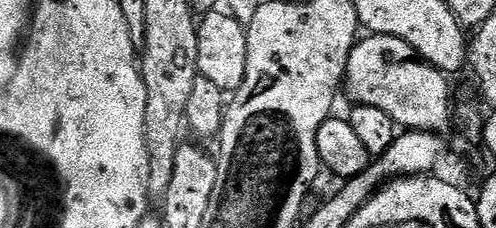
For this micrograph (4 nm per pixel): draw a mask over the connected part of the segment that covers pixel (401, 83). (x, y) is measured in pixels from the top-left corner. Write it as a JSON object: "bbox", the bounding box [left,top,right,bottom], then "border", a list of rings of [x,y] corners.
{"bbox":[343,34,451,134],"border":[[[369,34],[365,37],[358,39],[357,45],[351,50],[351,58],[348,62],[348,68],[345,71],[345,82],[343,85],[344,91],[347,93],[349,91],[349,96],[353,99],[352,103],[354,105],[366,104],[367,106],[375,106],[379,110],[383,110],[392,119],[394,124],[400,126],[405,130],[416,130],[419,132],[435,132],[438,134],[444,133],[444,128],[451,124],[451,100],[449,104],[449,84],[447,81],[446,73],[441,72],[436,68],[431,62],[427,62],[420,54],[418,54],[415,49],[411,47],[405,40],[400,40],[394,36],[379,36],[376,34]]]}

